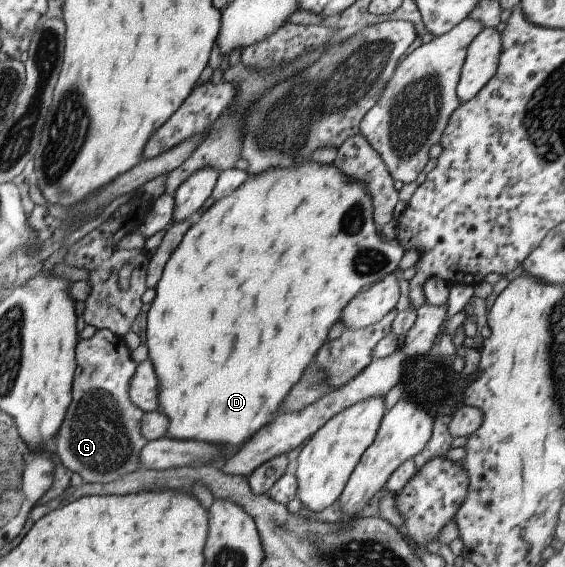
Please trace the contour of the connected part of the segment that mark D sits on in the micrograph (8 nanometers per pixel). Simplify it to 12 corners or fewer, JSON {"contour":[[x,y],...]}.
{"contour":[[309,159],[184,235],[148,311],[164,437],[239,451],[363,287],[370,194]]}

